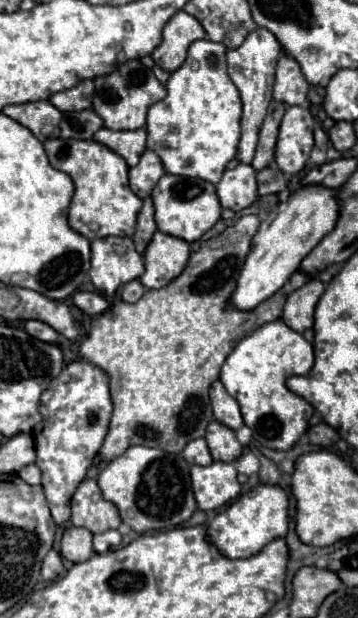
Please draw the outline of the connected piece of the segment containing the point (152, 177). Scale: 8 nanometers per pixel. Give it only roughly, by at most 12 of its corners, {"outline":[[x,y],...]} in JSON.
{"outline":[[145,150],[129,168],[129,188],[145,200],[163,174],[159,156]]}

